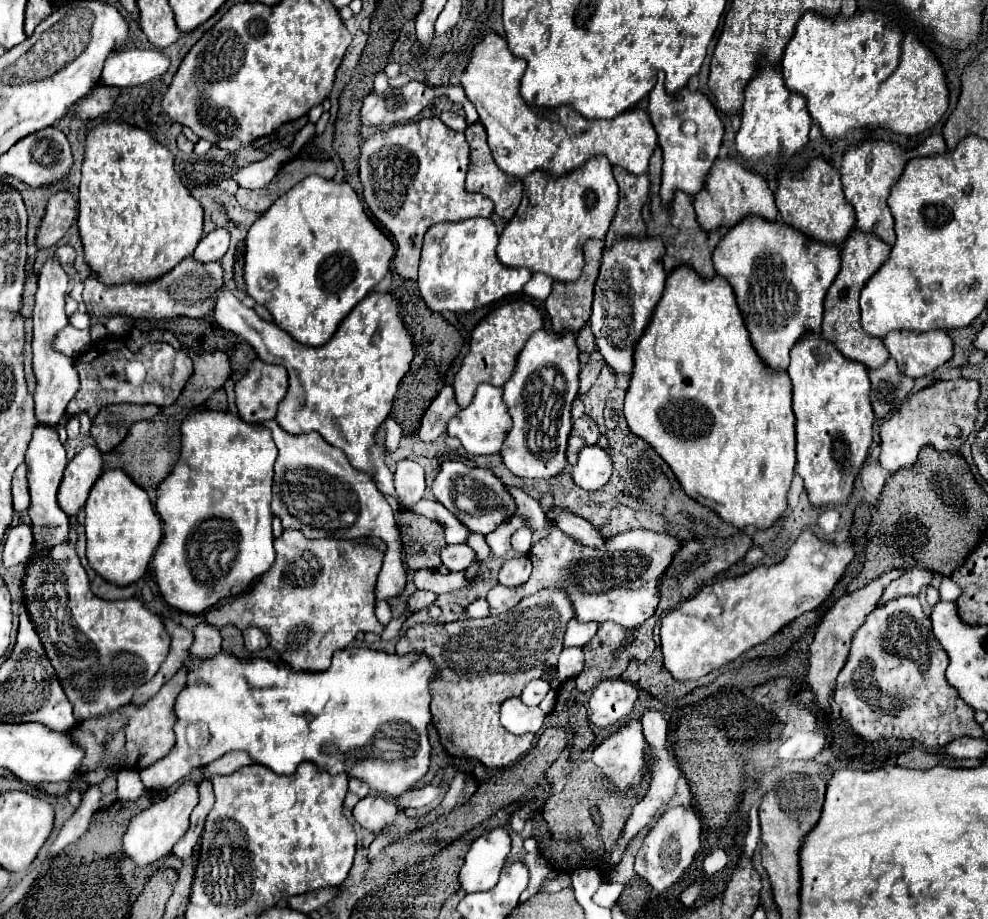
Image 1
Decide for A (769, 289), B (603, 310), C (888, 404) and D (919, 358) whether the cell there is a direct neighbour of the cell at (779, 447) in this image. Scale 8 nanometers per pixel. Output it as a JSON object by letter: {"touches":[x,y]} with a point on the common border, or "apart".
{"A":{"touches":[746,326]},"B":{"touches":[647,324]},"C":"apart","D":"apart"}

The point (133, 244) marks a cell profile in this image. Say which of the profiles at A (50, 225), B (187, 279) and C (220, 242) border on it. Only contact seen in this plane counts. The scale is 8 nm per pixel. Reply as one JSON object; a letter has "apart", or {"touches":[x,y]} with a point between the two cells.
{"A":{"touches":[76,211]},"B":{"touches":[136,282]},"C":{"touches":[197,245]}}

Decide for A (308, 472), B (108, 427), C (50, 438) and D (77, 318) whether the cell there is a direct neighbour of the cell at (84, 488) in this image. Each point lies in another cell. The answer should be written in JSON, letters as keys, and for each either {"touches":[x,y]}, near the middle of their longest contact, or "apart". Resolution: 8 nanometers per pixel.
{"A":"apart","B":{"touches":[99,448]},"C":{"touches":[57,493]},"D":"apart"}

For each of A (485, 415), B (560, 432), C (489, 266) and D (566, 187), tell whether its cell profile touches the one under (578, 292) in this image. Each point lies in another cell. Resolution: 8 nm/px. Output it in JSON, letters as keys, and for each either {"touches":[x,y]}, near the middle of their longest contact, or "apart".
{"A":"apart","B":{"touches":[563,331]},"C":"apart","D":{"touches":[583,260]}}

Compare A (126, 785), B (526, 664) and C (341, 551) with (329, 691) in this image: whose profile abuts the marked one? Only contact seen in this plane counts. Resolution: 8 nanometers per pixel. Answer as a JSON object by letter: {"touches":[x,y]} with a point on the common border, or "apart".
{"A":{"touches":[140,779]},"B":{"touches":[431,681]},"C":{"touches":[315,671]}}

